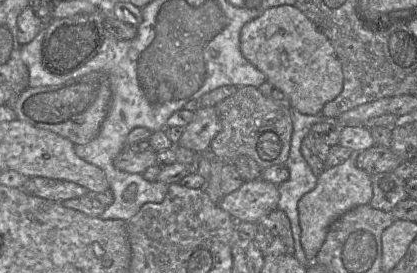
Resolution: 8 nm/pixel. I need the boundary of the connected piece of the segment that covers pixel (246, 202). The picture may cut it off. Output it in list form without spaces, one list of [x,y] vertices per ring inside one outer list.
[[[262,178],[245,181],[239,189],[223,196],[219,206],[237,222],[257,223],[278,209],[278,186]]]

